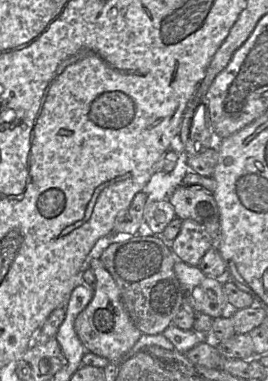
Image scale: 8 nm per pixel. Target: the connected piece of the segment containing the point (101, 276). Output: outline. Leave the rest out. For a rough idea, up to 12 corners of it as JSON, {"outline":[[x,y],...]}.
{"outline":[[100,258],[74,329],[86,352],[120,363],[142,333]]}

